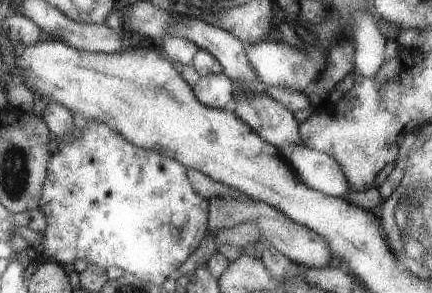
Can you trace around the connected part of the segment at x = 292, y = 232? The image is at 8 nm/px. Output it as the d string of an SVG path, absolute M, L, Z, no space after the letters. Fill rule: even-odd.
M218 197L207 200L207 229L204 238L200 241L194 252L184 260L176 269L178 276L188 276L192 274L192 270L200 264L205 264L211 254L216 250L215 236L220 229L228 228L243 222L254 221L259 228L259 236L256 241L266 242L267 247L277 250L283 254L288 260L295 262L297 265L312 267L319 269L331 266L331 254L328 250L328 244L314 234L309 228L300 226L292 222L287 216L280 213L279 210L268 206L260 201L254 201L250 198L244 199L219 199Z

